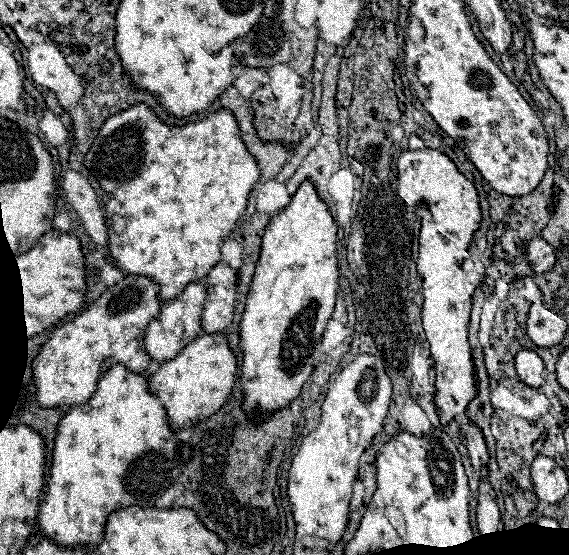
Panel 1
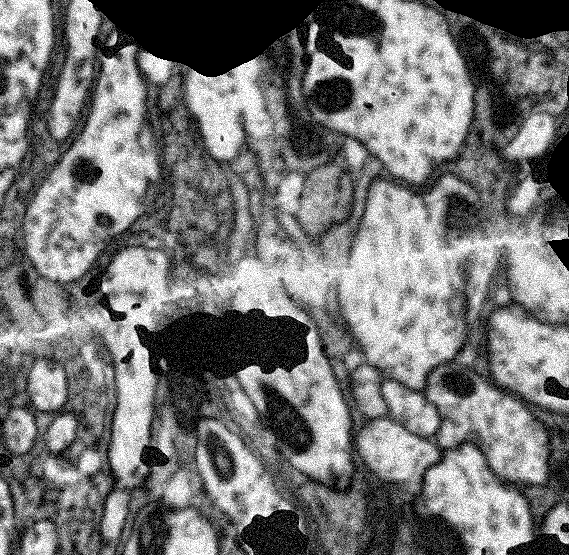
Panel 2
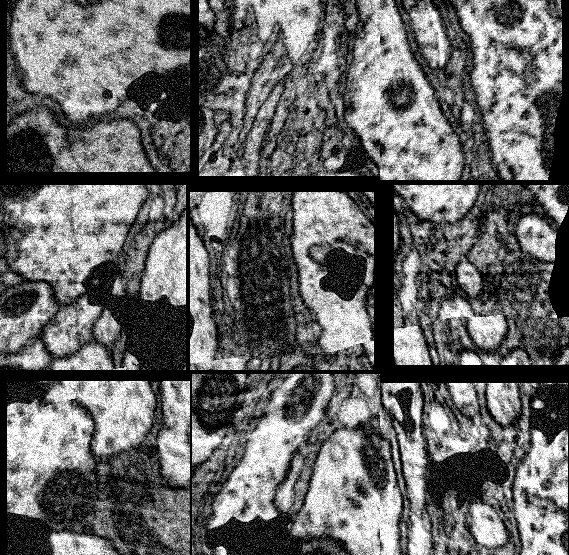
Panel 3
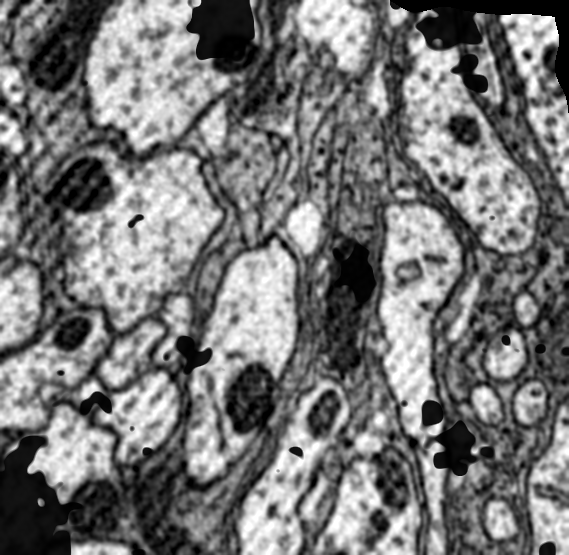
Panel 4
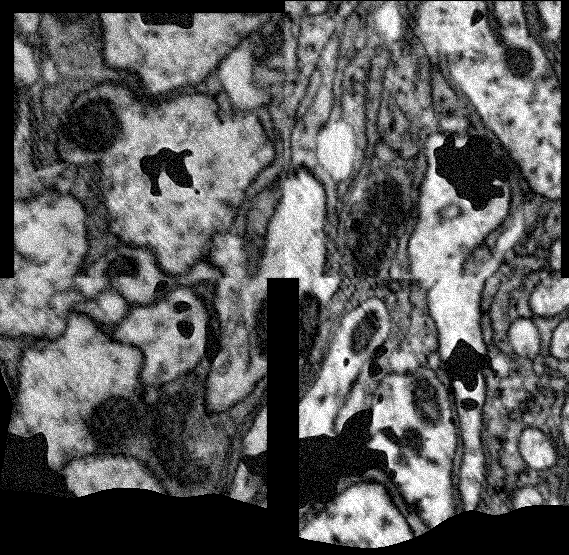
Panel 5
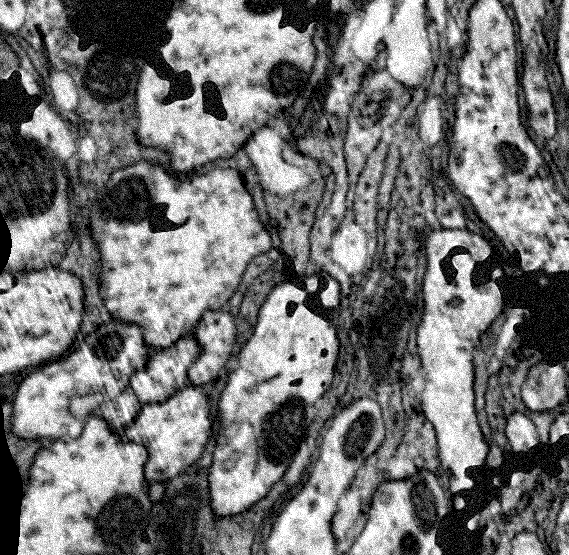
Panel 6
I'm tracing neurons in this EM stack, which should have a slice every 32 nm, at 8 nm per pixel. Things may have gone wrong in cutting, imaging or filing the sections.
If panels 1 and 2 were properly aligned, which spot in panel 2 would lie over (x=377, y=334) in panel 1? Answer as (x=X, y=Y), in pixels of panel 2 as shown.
(x=197, y=396)

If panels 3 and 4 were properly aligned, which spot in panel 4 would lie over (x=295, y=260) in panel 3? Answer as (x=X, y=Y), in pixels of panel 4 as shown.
(x=382, y=274)

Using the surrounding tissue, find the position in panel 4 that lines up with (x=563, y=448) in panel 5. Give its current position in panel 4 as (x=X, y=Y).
(x=526, y=516)

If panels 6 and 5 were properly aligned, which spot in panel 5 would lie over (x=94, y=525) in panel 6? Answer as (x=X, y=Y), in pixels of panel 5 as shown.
(x=86, y=427)

